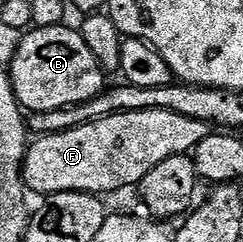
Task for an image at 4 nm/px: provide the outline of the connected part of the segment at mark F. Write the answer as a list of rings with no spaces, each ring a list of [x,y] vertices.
[[[148,109],[147,111],[131,111],[130,113],[116,113],[86,125],[80,125],[67,131],[46,133],[38,136],[25,152],[23,176],[25,184],[40,195],[50,193],[91,193],[106,195],[116,189],[129,189],[140,186],[147,175],[147,171],[159,167],[163,159],[184,157],[192,154],[203,139],[207,139],[211,126],[199,119],[187,119],[187,115],[175,115],[175,111],[162,109]]]

